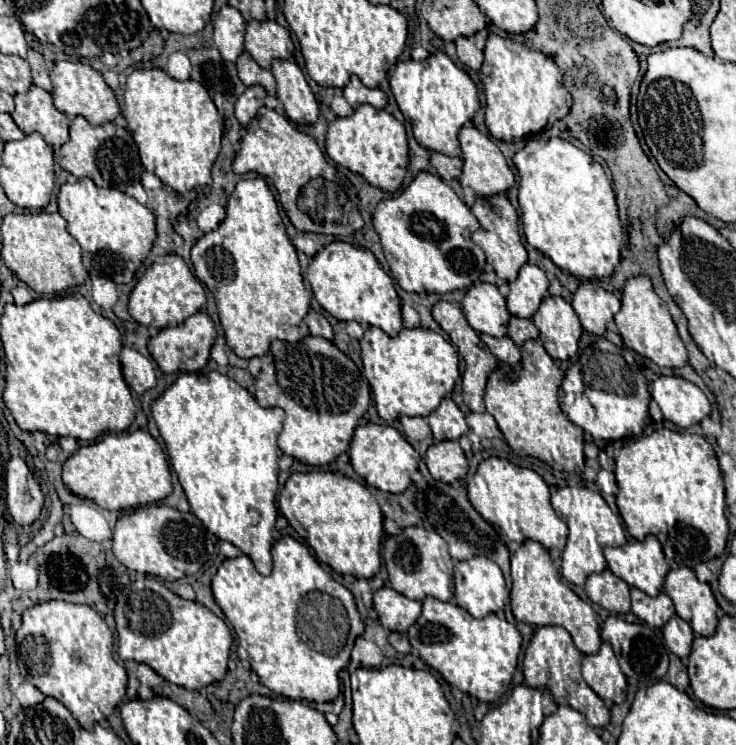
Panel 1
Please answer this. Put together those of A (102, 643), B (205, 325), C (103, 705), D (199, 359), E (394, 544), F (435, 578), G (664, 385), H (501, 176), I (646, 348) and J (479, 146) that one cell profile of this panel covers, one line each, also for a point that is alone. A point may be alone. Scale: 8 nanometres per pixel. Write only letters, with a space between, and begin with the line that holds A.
A C
B D
E F
G
H J
I

